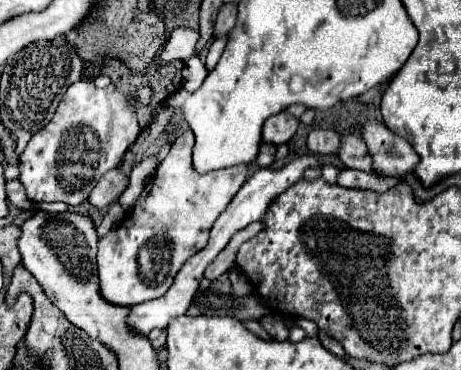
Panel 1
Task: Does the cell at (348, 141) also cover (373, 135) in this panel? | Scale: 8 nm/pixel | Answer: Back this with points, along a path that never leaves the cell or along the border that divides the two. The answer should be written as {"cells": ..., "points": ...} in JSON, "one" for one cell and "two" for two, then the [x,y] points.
{"cells":"two","points":[[361,136],[366,142],[371,158],[373,158],[374,169],[381,174],[387,175],[389,178]]}

